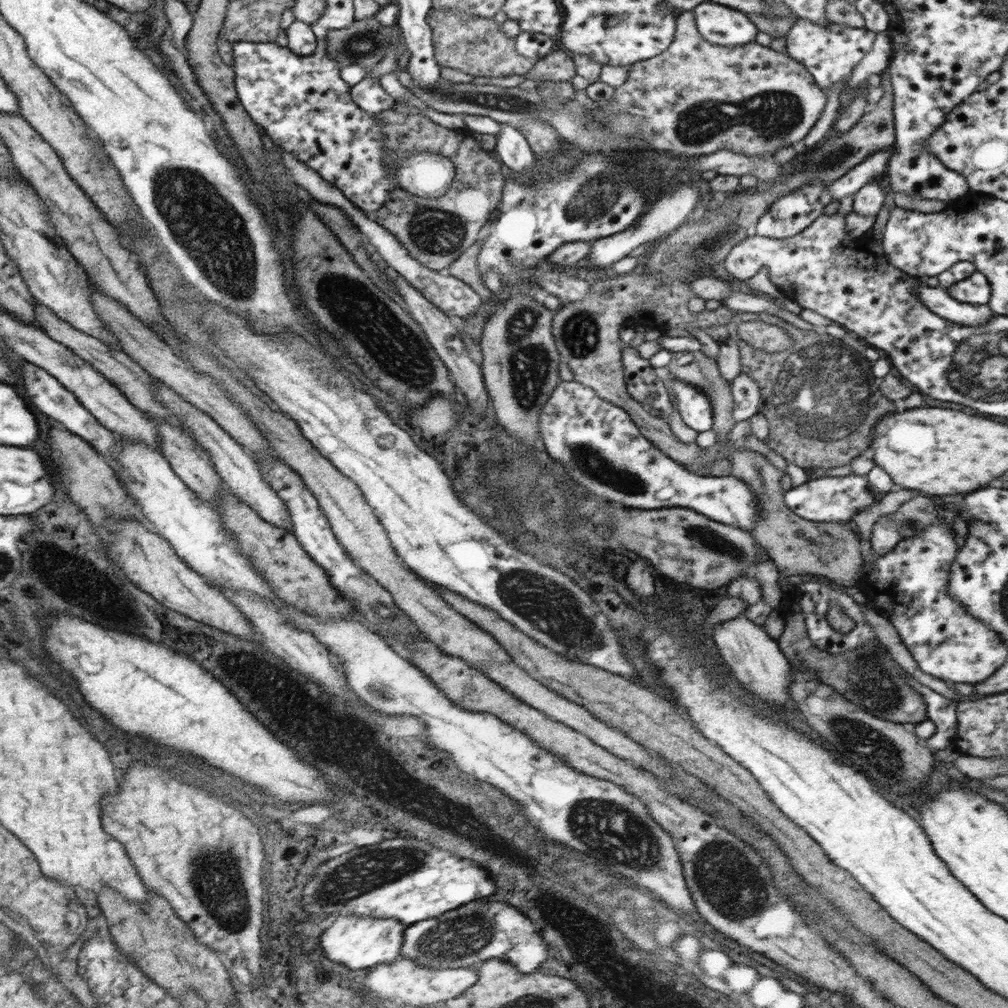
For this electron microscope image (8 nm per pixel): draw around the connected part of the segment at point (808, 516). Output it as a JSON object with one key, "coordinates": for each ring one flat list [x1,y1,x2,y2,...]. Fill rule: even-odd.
{"coordinates":[[854,473,844,477,810,478,808,482,791,488,783,495,787,507,806,520,812,522,844,523,852,521,852,516,861,510,871,508,883,496,875,495,869,487,867,475,858,476]]}

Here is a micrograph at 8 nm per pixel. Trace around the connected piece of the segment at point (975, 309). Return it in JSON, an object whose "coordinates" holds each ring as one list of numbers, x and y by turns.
{"coordinates":[[921,279,915,287,924,306,940,318,964,327,978,326,992,320,992,310,989,306,980,306,980,304,972,306,958,302,940,285,932,288]]}

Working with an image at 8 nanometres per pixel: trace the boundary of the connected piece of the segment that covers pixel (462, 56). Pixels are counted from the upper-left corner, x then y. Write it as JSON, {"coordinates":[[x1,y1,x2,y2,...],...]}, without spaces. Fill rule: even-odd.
{"coordinates":[[430,9,427,22,432,31,432,42,436,62,441,66,456,68,472,76,500,78,512,74,526,75,534,60,520,55,515,47,515,39,506,37,501,24,494,23,492,17,464,13,462,9]]}

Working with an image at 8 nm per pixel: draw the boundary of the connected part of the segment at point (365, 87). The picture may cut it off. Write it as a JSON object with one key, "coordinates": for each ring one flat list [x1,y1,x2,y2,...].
{"coordinates":[[366,77,351,88,352,100,368,114,388,110,396,100,380,85,380,78]]}

